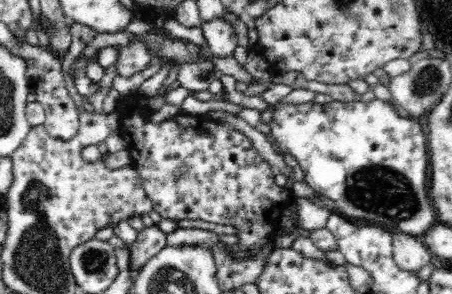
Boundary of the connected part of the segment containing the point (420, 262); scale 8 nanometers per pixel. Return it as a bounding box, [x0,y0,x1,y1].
[391,231,432,272]

